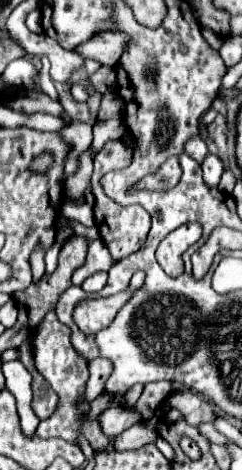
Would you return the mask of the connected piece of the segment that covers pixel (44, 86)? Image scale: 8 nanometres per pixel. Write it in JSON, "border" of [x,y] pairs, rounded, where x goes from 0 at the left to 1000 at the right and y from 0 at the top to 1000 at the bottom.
{"border":[[[178,117],[169,121],[174,147],[165,147],[165,164],[157,164],[157,181],[165,181],[165,189],[198,202],[198,206],[215,206],[223,215],[248,215],[248,202],[240,202],[240,194],[231,194],[231,185],[223,185],[223,177],[215,177],[215,168],[207,168],[207,130],[194,119]]]}

